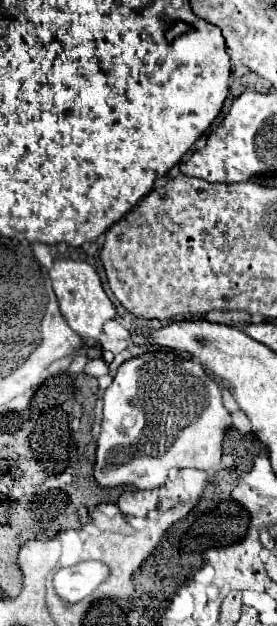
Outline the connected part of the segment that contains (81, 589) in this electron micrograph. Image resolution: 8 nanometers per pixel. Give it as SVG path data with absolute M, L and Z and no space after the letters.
M82 562L60 568L54 576L54 592L66 604L76 604L92 594L108 578L108 566L102 562Z

